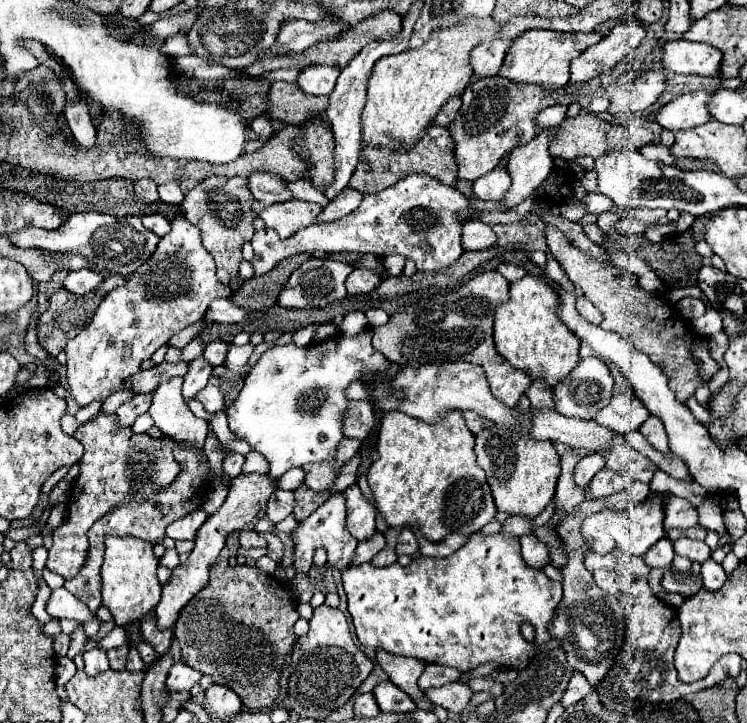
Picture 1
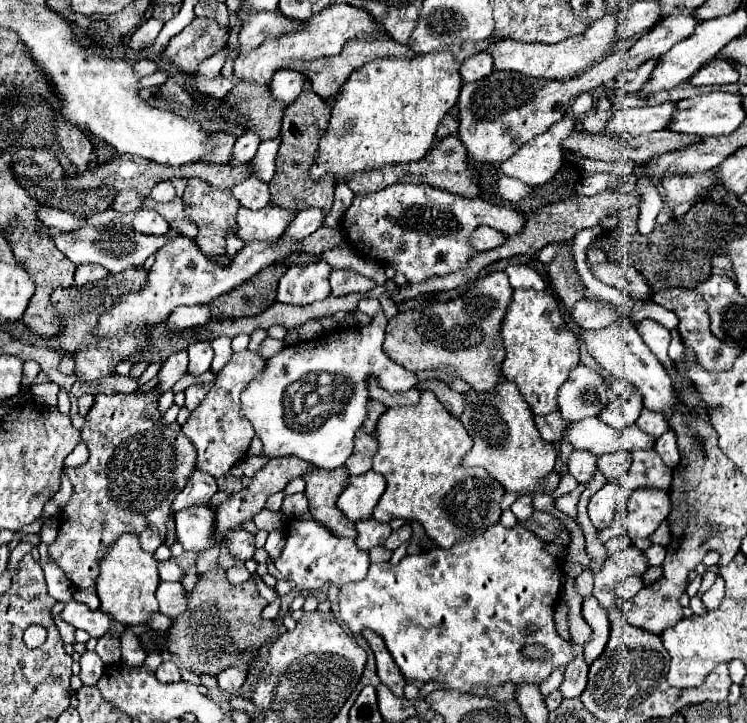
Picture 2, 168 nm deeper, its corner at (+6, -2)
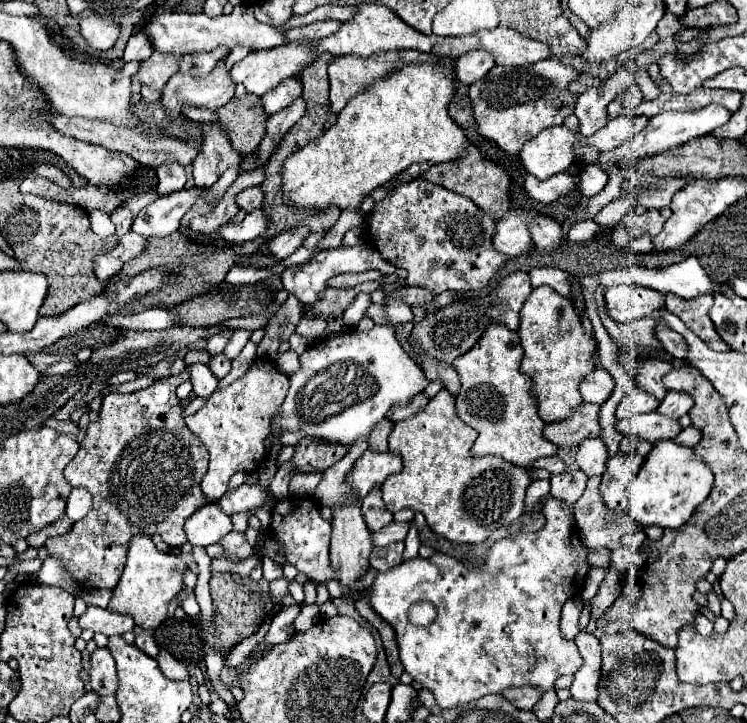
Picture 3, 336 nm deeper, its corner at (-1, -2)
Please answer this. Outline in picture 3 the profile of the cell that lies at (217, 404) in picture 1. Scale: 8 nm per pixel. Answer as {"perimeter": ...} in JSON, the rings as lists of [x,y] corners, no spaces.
{"perimeter":[[[204,364],[190,366],[190,382],[194,386],[194,394],[198,398],[208,398],[218,388],[218,378]]]}

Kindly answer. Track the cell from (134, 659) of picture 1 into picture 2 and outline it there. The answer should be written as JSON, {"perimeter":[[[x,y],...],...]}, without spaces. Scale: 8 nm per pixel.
{"perimeter":[[[125,628],[125,632],[121,634],[121,650],[123,650],[123,660],[129,662],[131,666],[141,666],[147,658],[145,650],[139,644],[139,638],[129,628]]]}

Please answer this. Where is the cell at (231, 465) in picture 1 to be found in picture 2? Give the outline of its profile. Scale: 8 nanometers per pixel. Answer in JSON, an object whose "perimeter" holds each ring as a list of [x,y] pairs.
{"perimeter":[[[223,476],[217,480],[217,484],[219,484],[219,490],[225,490],[225,492],[239,492],[243,488],[241,480],[233,476]]]}

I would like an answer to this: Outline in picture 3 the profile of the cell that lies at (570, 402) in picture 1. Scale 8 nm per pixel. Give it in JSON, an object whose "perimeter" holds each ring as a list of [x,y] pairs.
{"perimeter":[[[604,368],[592,370],[582,382],[580,382],[580,396],[584,402],[602,404],[610,398],[614,390],[614,380]]]}

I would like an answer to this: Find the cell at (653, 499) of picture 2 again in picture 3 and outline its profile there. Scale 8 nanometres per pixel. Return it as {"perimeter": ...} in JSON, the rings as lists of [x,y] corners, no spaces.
{"perimeter":[[[662,440],[652,446],[652,452],[636,476],[634,490],[630,492],[630,508],[634,512],[634,518],[642,530],[648,526],[680,528],[692,516],[694,508],[700,506],[710,494],[712,480],[712,472],[698,456],[694,456],[692,448],[674,444],[672,440]]]}

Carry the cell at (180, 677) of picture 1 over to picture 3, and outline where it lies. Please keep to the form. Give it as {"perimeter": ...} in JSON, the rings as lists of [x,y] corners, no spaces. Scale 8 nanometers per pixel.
{"perimeter":[[[162,650],[162,652],[158,654],[156,662],[158,662],[162,674],[164,674],[166,678],[170,678],[170,680],[188,680],[188,678],[190,678],[188,672],[186,672],[186,668],[184,668],[170,652],[166,652],[166,650]]]}

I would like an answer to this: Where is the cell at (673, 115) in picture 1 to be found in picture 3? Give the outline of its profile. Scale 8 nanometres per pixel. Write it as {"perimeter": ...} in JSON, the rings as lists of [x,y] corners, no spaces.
{"perimeter":[[[618,116],[608,120],[608,124],[604,128],[600,128],[594,136],[590,138],[580,138],[584,144],[594,146],[600,152],[608,152],[614,150],[616,146],[628,142],[628,138],[632,138],[634,134],[638,134],[644,124],[648,124],[646,116]]]}

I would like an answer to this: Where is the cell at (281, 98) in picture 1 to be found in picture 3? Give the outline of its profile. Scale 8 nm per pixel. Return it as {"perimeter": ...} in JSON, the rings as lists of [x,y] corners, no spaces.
{"perimeter":[[[246,94],[244,98],[232,98],[232,102],[224,104],[218,112],[218,120],[228,130],[230,144],[236,152],[246,156],[254,154],[266,134],[264,108],[260,108],[260,98],[254,94]]]}

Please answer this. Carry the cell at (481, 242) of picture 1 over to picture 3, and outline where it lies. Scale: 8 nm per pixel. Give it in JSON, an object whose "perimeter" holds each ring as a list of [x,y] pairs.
{"perimeter":[[[516,210],[510,218],[496,222],[496,232],[492,238],[492,244],[496,250],[500,250],[506,256],[512,258],[528,254],[532,240],[528,232],[528,216],[524,212]]]}

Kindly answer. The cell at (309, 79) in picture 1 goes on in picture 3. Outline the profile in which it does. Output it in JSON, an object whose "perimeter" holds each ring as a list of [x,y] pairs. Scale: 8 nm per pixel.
{"perimeter":[[[286,78],[284,82],[280,82],[280,86],[268,90],[262,96],[262,106],[266,114],[276,114],[286,106],[290,106],[300,96],[302,96],[302,82],[298,78]]]}

